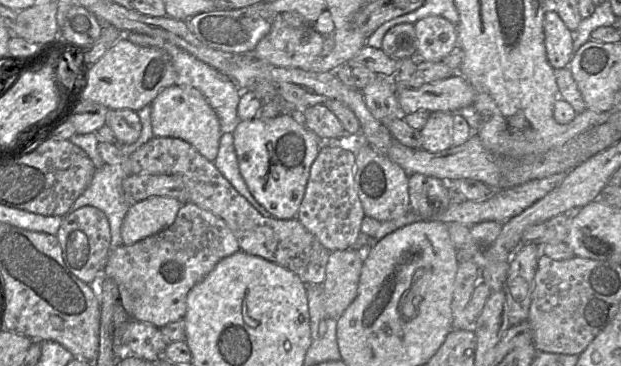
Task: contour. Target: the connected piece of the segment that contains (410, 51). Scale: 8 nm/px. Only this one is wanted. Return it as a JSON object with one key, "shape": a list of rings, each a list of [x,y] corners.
{"shape":[[[403,23],[390,28],[383,37],[381,49],[395,60],[416,57],[417,38],[414,25]]]}

